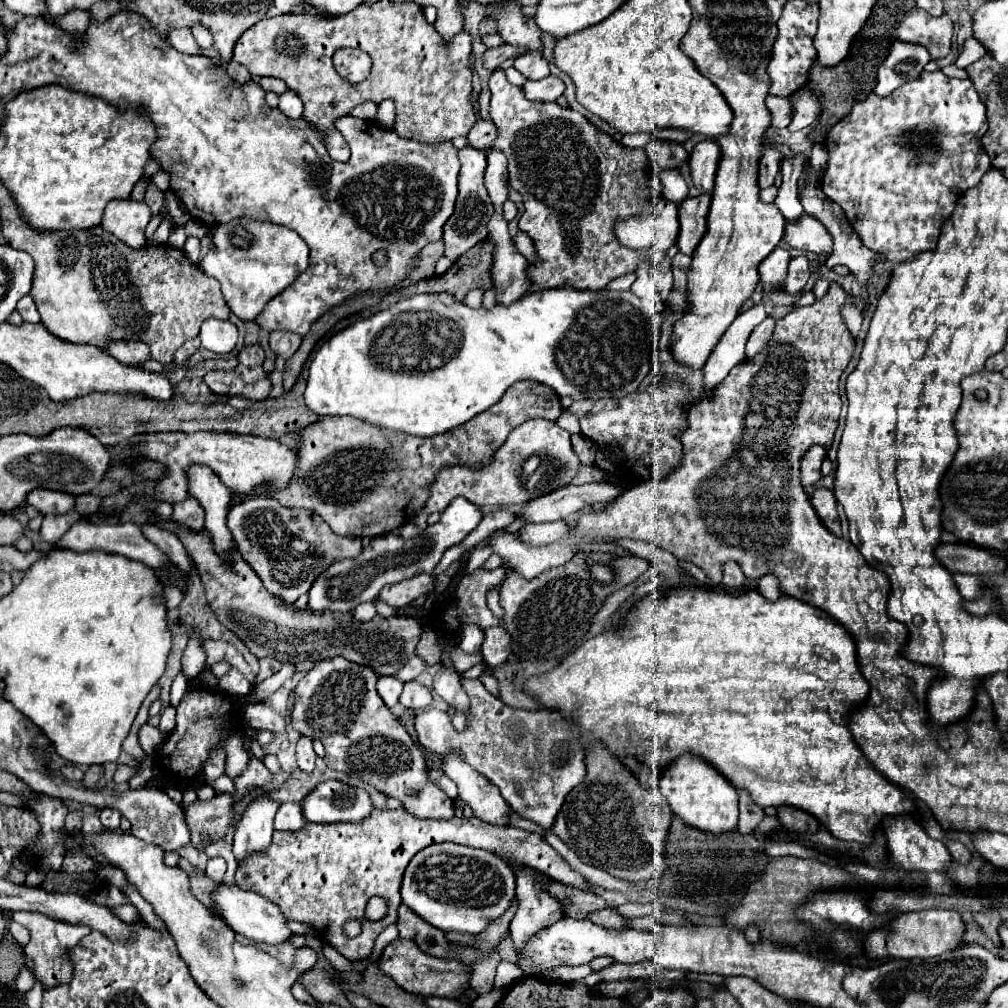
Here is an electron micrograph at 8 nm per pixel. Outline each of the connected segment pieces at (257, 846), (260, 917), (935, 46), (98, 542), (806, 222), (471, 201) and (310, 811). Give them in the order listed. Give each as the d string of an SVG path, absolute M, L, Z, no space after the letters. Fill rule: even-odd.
M261 796L249 802L235 824L233 852L237 862L243 860L243 856L251 856L251 852L263 852L267 848L273 834L273 818L279 806L281 802L271 796Z
M221 880L217 882L217 890L211 894L211 900L215 906L213 914L241 936L247 936L255 942L265 942L265 944L281 944L291 936L291 930L285 926L285 916L281 914L281 910L261 894L243 890L237 884L227 884Z
M917 6L907 10L901 18L899 28L891 32L891 40L921 44L927 48L933 60L945 58L951 52L951 36L953 36L953 22L947 14L939 18L919 10Z
M77 522L69 528L69 532L65 532L57 542L55 548L59 550L73 550L73 552L91 552L91 550L103 550L107 554L121 554L125 558L143 562L149 568L159 568L163 564L169 564L169 560L163 556L163 552L159 552L159 548L155 548L155 544L151 544L141 528L137 524L91 524L91 522Z
M801 216L795 224L785 226L785 242L801 252L815 252L819 256L831 256L833 240L831 234L811 216Z
M465 146L459 150L459 160L461 160L461 172L459 172L459 196L455 204L455 214L447 220L445 224L445 256L449 260L457 260L461 254L465 254L469 248L475 244L483 242L487 236L487 220L491 218L491 202L487 196L487 190L483 186L483 172L487 166L487 158L483 150L477 150L473 146ZM463 224L463 232L461 232Z
M325 780L305 796L301 808L307 822L325 824L361 820L373 810L373 804L363 788L353 788L337 780Z

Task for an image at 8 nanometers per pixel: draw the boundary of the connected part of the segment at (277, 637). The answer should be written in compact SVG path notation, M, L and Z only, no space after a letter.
M167 520L161 526L173 532L183 546L187 548L189 556L193 558L203 588L207 596L207 604L215 612L217 620L237 634L243 644L255 654L257 658L275 658L283 664L287 662L319 662L327 658L341 656L349 662L369 666L377 674L395 674L405 660L415 656L415 646L421 636L421 620L415 616L373 616L367 622L359 622L353 618L351 612L321 612L315 614L311 608L295 608L285 604L281 598L271 596L259 576L249 568L249 564L241 558L239 552L229 552L221 556L215 552L209 532L199 530L191 532L191 528Z

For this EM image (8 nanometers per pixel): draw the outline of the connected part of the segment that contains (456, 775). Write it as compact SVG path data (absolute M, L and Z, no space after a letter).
M457 754L441 756L441 762L443 762L443 772L457 784L459 798L471 806L475 818L487 824L509 826L511 808L503 800L499 788L477 776L477 772Z

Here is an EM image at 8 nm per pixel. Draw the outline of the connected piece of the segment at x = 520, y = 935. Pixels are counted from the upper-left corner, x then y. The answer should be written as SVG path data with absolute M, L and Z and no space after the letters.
M523 868L517 872L517 902L519 908L511 922L511 940L515 944L515 952L523 958L523 950L527 942L541 930L555 924L555 920L563 918L559 902L543 890L537 880L539 872Z

